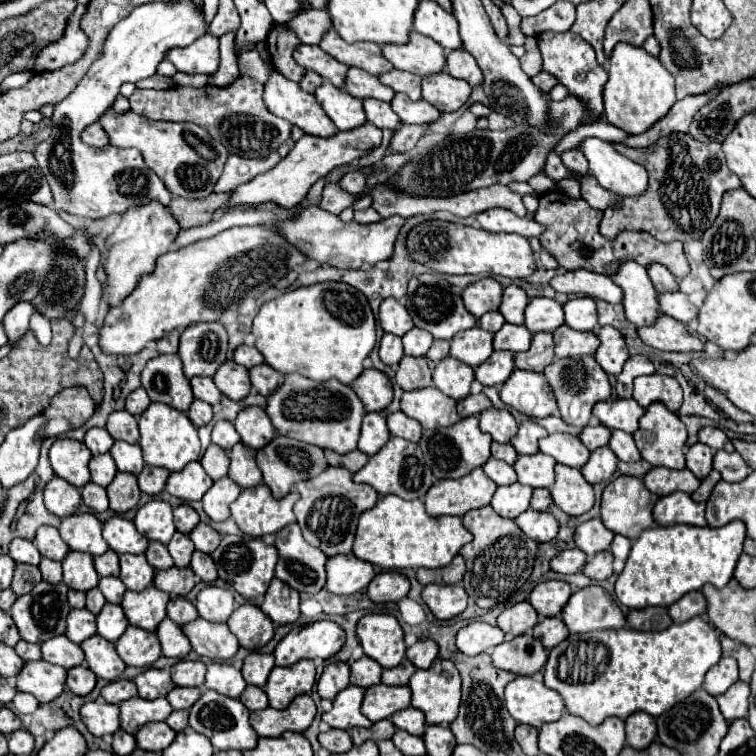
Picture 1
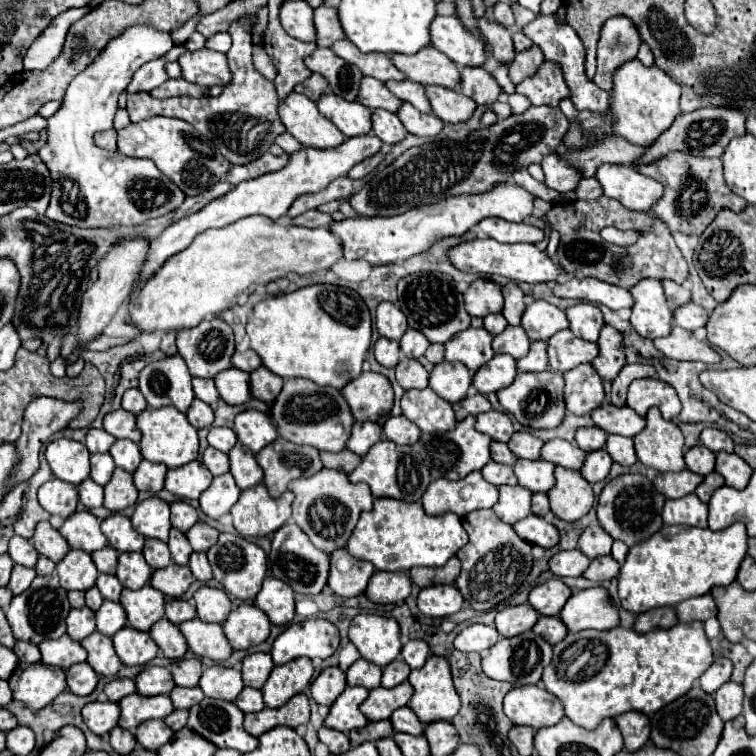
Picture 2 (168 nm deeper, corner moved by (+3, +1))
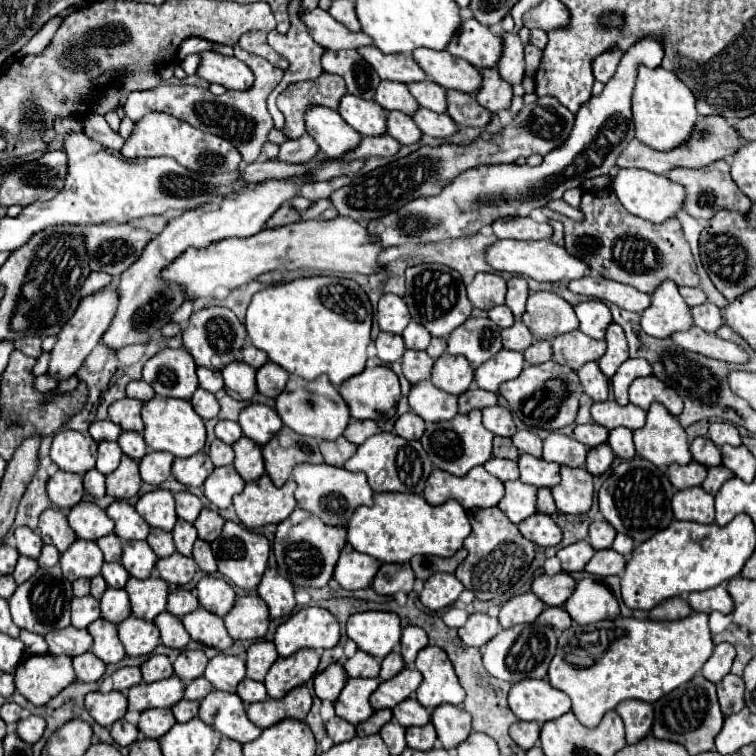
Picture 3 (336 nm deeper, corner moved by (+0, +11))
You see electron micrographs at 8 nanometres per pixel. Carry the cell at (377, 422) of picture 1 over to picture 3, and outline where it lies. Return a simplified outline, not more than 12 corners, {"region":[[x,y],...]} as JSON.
{"region":[[351,420],[343,436],[363,444],[379,432],[371,420]]}

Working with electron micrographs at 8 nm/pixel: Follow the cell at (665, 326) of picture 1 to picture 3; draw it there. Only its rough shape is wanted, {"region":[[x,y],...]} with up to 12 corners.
{"region":[[697,326],[671,340],[707,358],[747,364],[749,354]]}

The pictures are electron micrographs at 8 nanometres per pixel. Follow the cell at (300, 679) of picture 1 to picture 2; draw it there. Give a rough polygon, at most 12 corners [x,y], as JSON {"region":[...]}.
{"region":[[308,658],[274,666],[262,686],[268,708],[284,706],[308,688]]}

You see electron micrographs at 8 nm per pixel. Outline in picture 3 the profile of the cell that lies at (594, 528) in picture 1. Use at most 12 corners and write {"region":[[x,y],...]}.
{"region":[[593,520],[589,544],[595,550],[611,548],[615,528],[607,520]]}

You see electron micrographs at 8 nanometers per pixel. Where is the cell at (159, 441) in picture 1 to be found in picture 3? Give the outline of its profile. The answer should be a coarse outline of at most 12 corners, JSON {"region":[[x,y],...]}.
{"region":[[189,400],[143,404],[151,450],[187,458],[203,450],[205,424]]}

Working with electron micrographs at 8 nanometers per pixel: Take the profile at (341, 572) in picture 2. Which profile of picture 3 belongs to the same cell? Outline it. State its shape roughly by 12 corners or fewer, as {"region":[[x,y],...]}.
{"region":[[347,544],[333,578],[345,590],[369,588],[379,560]]}

